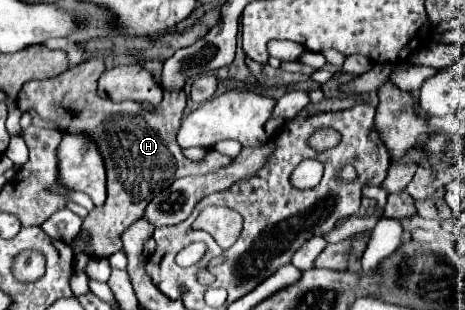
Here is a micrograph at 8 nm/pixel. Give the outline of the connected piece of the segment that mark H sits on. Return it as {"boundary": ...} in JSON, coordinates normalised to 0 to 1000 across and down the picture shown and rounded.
{"boundary":[[[194,194],[142,226],[138,239],[103,258],[60,258],[34,342],[47,361],[73,355],[90,387],[112,394],[133,432],[181,432],[206,458],[228,542],[228,658],[202,671],[185,697],[185,729],[198,755],[194,826],[219,819],[224,832],[262,806],[262,748],[310,697],[318,652],[366,600],[378,568],[426,568],[447,548],[469,548],[499,523],[490,503],[447,477],[430,523],[396,503],[378,432],[400,348],[400,297],[353,297],[353,323],[327,355],[305,348],[297,329],[245,335],[206,310],[206,252],[226,226],[224,194]]]}

